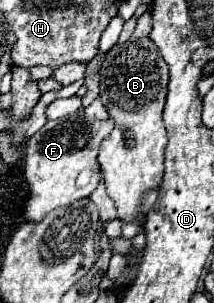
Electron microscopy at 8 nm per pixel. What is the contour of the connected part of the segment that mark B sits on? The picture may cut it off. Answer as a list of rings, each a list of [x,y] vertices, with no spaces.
[[[150,37],[128,39],[118,49],[106,53],[100,79],[100,99],[114,121],[114,129],[100,143],[98,163],[106,179],[106,191],[116,203],[118,217],[132,221],[142,195],[162,183],[164,145],[168,143],[162,123],[168,93],[168,65]]]

